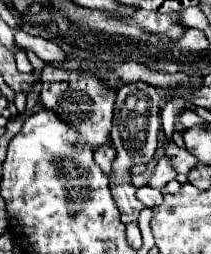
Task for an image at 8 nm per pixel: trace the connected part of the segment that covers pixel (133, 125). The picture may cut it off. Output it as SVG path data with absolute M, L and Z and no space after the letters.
M147 82L123 84L117 92L117 102L115 102L115 112L113 112L113 130L111 130L111 140L117 150L117 158L113 162L111 194L117 202L121 220L125 224L137 222L139 212L145 208L135 196L137 188L131 184L129 172L133 164L149 162L157 150L157 140L159 140L159 130L161 130L161 106L159 104L161 104L159 90Z

